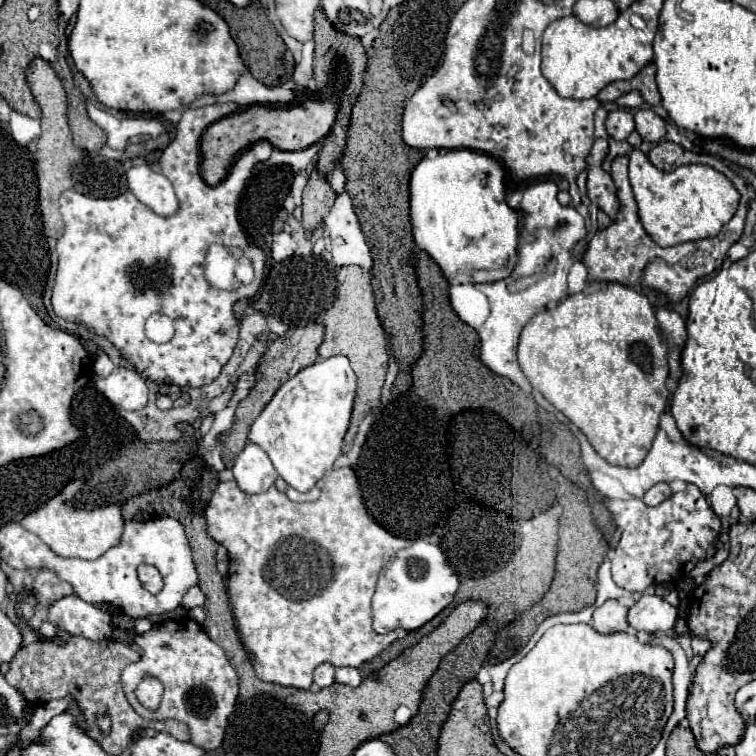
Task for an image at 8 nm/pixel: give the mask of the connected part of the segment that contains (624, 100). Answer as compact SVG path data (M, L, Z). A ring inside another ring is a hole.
M631 91L631 93L627 93L627 95L623 95L623 97L617 99L617 105L621 105L621 107L629 107L629 109L639 107L641 103L643 103L643 99L641 99L641 95L639 95L637 91Z

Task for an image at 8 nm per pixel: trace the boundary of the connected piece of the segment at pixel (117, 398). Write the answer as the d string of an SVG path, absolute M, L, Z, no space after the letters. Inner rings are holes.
M119 365L103 379L93 377L93 383L113 405L121 409L137 411L147 405L147 383L137 371L129 367Z

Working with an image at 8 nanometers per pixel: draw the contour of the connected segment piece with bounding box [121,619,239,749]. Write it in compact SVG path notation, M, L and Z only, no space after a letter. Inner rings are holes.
M177 619L177 621L153 625L145 633L133 633L133 639L141 647L141 661L127 665L121 675L123 691L125 691L131 707L143 719L153 719L153 721L179 719L179 721L187 723L189 733L191 733L191 743L199 745L201 749L221 747L228 718L235 711L235 701L239 695L237 673L235 673L233 665L229 663L229 659L225 657L225 651L215 641L211 641L209 635L203 631L203 627L199 623L195 623L193 619ZM147 673L157 677L165 687L165 693L163 693L163 699L161 699L161 705L157 711L147 711L145 707L141 707L141 703L135 697L135 687ZM195 687L209 689L215 699L213 707L207 715L199 715L189 710L187 693Z

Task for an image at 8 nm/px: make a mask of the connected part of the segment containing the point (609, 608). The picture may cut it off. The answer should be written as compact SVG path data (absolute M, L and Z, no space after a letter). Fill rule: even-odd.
M605 601L601 607L593 611L593 629L597 633L617 633L625 631L627 625L627 607L623 607L619 601Z

